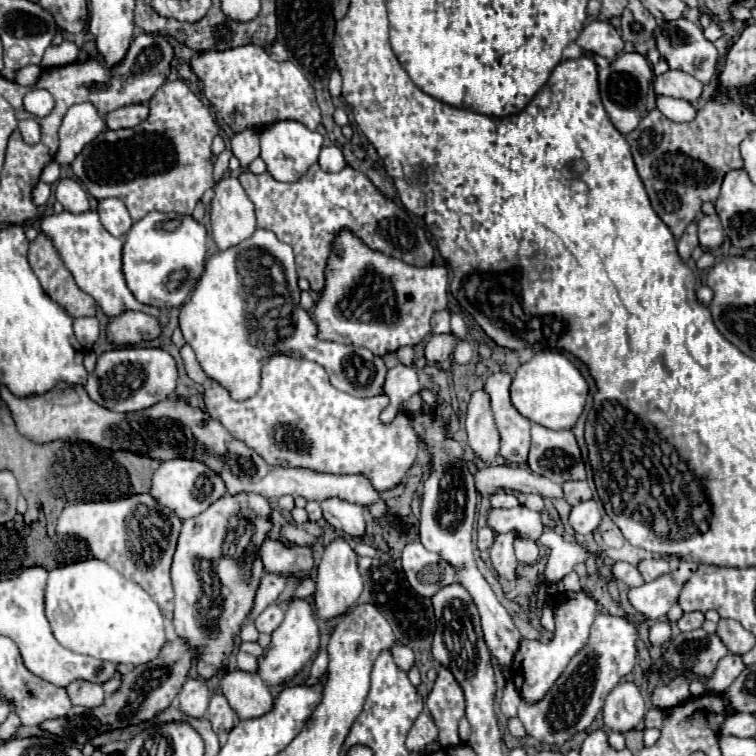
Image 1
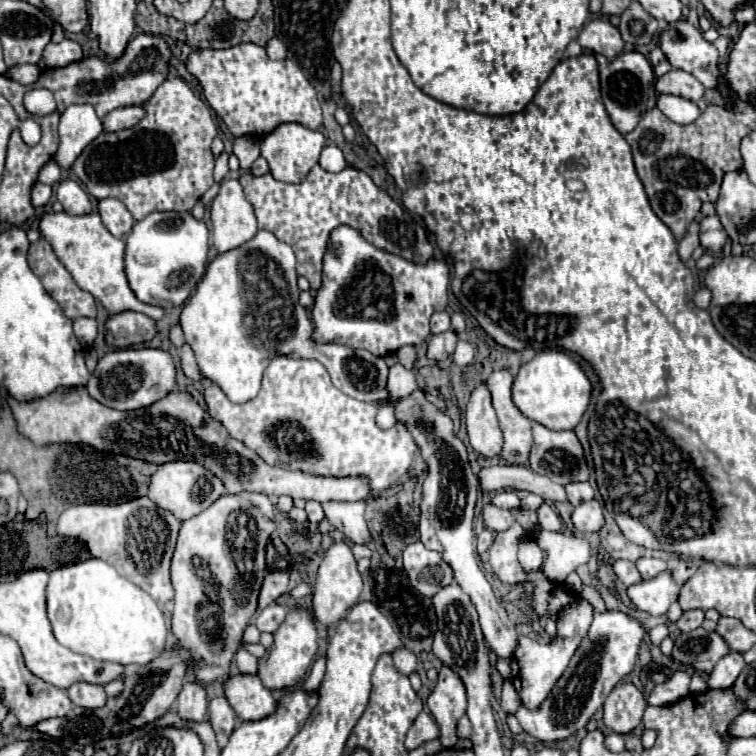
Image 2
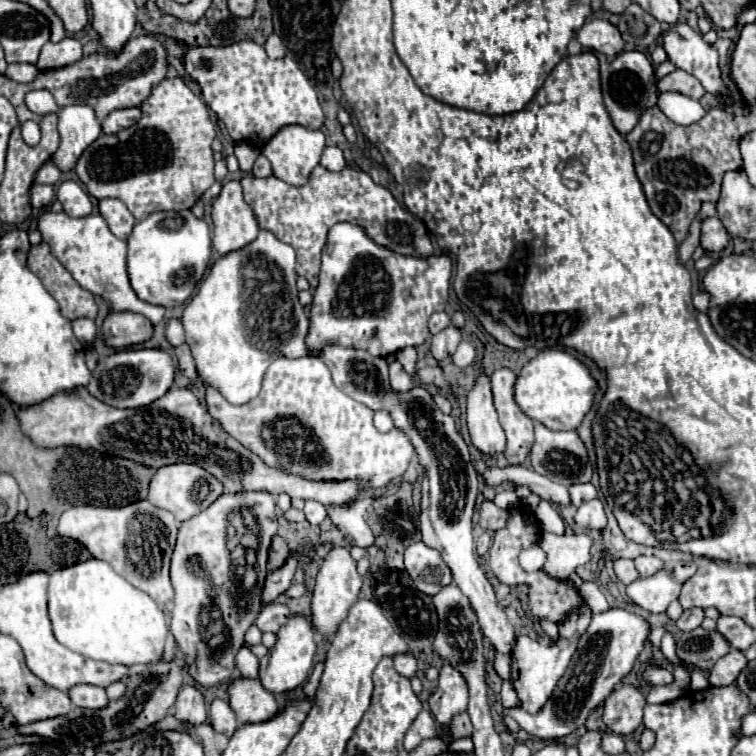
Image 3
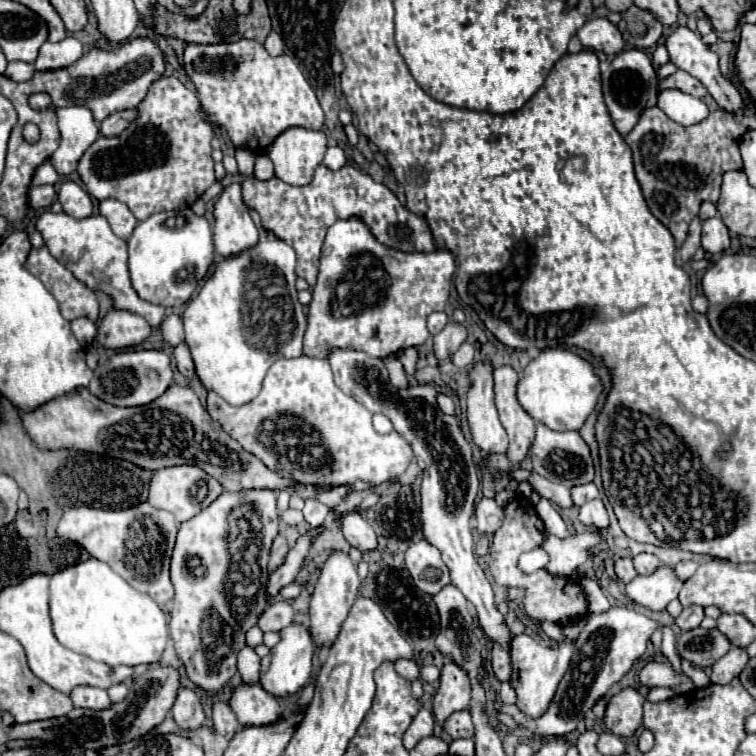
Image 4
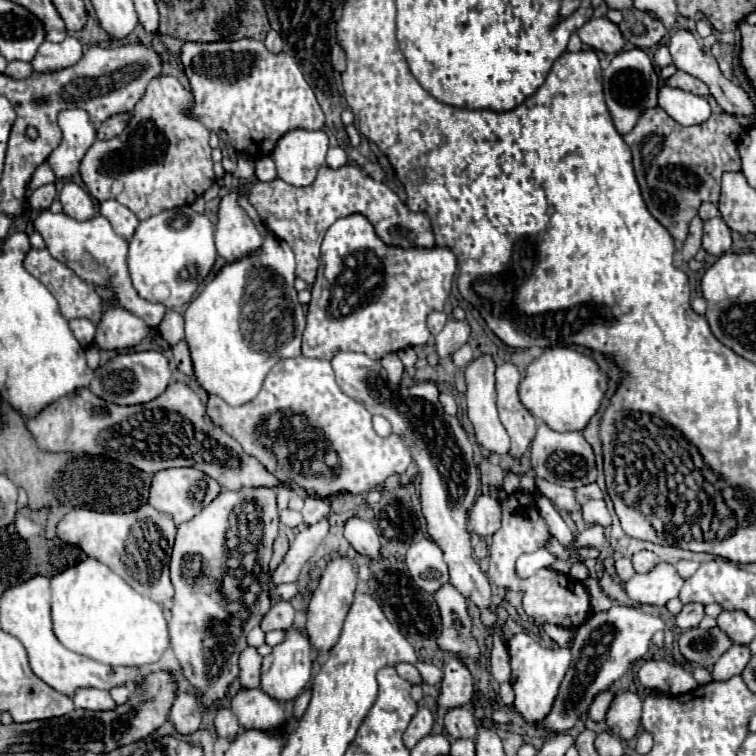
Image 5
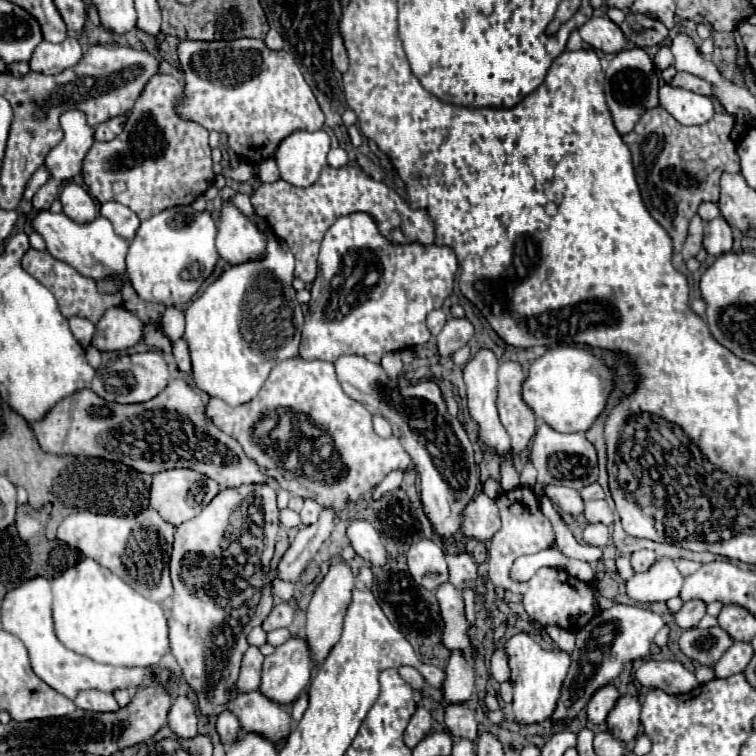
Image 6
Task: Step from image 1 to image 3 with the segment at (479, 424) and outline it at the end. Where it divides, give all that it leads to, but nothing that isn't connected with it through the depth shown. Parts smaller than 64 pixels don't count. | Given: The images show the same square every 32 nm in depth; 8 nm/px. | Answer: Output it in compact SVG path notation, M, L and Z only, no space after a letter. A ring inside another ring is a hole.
M480 376L476 380L476 386L472 388L472 392L468 394L466 422L468 422L472 444L484 456L494 456L504 450L506 436L498 422L494 404L492 404L490 380L486 376Z

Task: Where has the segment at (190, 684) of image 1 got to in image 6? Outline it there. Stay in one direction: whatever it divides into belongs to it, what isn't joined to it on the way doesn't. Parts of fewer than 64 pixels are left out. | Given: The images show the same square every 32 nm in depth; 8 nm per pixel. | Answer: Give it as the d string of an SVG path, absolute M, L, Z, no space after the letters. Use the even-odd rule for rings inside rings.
M178 696L168 714L168 726L180 738L192 738L198 732L200 710L190 696Z

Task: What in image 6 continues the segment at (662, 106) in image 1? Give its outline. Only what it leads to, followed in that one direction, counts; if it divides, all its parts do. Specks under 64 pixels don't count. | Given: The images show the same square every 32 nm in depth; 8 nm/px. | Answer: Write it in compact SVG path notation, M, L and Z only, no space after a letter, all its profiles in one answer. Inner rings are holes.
M668 84L660 88L660 106L684 126L706 124L714 114L714 108L708 96L694 94L690 90L674 88Z

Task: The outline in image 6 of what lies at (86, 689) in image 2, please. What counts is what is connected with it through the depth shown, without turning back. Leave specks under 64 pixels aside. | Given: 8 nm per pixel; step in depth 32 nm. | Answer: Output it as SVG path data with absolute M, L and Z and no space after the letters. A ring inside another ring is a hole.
M82 690L74 698L74 704L82 710L92 710L92 712L114 712L120 708L114 696L102 690Z

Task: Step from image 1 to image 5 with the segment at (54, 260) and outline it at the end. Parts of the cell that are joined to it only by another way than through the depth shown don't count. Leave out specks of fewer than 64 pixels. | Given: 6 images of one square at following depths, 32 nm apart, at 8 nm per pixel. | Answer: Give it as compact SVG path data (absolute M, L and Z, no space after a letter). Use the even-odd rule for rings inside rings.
M32 248L32 250L26 254L24 268L26 268L32 276L36 276L36 278L54 294L54 298L56 298L58 304L60 304L60 314L64 314L66 320L72 320L72 318L88 318L88 320L92 320L92 322L98 322L98 318L100 318L100 314L102 314L102 304L100 304L100 296L96 294L94 286L88 284L88 282L84 282L84 280L80 280L66 264L58 262L56 258L52 258L46 248L44 248L44 250L34 250L34 248Z

